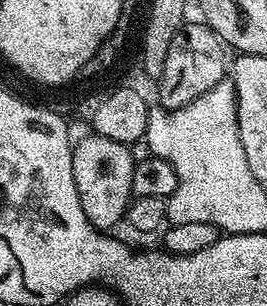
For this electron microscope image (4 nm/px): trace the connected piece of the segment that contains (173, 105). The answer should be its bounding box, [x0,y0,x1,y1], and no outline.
[157,20,225,110]

